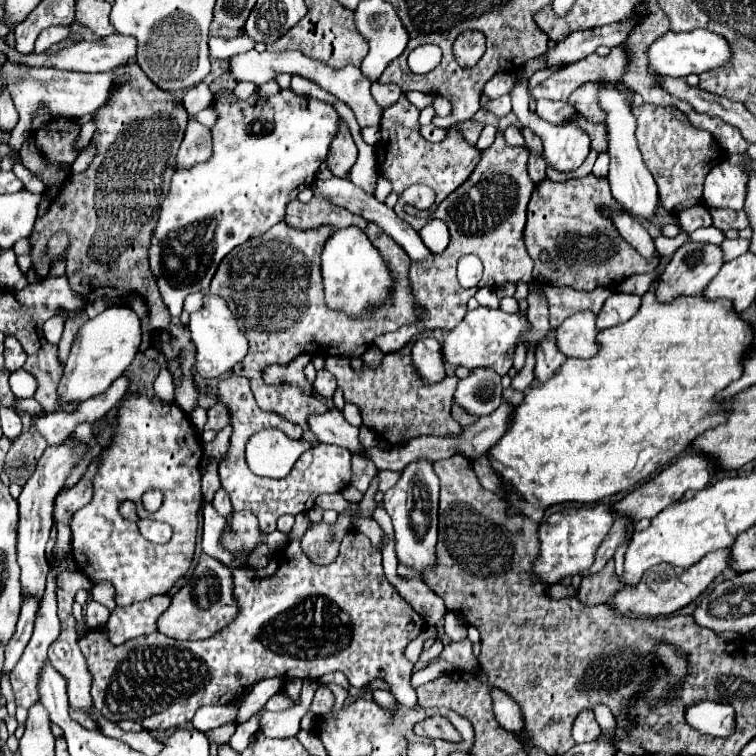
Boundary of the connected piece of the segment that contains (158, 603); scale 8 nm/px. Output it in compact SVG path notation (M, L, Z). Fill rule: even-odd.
M155 596L145 602L135 602L125 608L115 608L109 616L109 640L113 644L123 644L137 636L147 636L157 632L157 618L169 608L171 596Z

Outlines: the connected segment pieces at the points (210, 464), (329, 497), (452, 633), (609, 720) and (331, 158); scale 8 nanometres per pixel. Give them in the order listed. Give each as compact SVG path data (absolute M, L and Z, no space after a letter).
M205 456L205 474L203 474L203 500L205 502L211 502L213 500L213 494L221 488L219 484L219 474L217 474L217 460L213 456Z
M321 494L321 498L315 500L317 506L323 506L325 510L345 510L347 508L347 500L341 494Z
M457 612L445 614L445 632L453 642L461 642L467 638L467 620Z
M604 704L596 705L593 708L595 719L598 722L602 732L610 736L616 728L616 721L608 706Z
M341 122L339 134L335 136L331 150L329 150L329 156L327 156L329 170L337 178L347 178L355 160L357 160L357 146L349 134L349 128L345 126L345 122Z

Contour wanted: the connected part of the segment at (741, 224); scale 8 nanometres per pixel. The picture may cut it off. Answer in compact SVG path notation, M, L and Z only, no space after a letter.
M709 210L711 216L713 216L713 226L719 228L719 230L729 230L729 228L735 228L735 230L743 230L749 226L749 220L745 218L745 212L743 210Z

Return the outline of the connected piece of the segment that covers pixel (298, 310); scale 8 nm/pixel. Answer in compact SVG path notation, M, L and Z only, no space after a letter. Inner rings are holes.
M285 222L269 228L261 238L253 238L225 256L225 262L217 268L209 294L223 296L227 306L235 314L241 332L249 340L249 352L233 368L235 374L251 378L251 391L259 408L271 410L287 418L289 422L303 428L303 440L311 446L319 446L317 438L309 430L309 414L323 414L329 408L315 396L307 396L301 388L292 384L267 386L261 380L261 372L269 364L285 364L299 354L317 354L317 356L363 356L371 348L373 340L381 334L399 330L401 326L411 326L419 322L419 308L409 286L409 262L411 258L397 246L377 224L369 224L365 234L379 248L389 266L395 266L395 278L401 276L401 288L395 286L395 298L377 308L369 318L351 320L347 314L333 312L325 306L323 284L321 284L321 248L333 228L319 230L293 230Z

